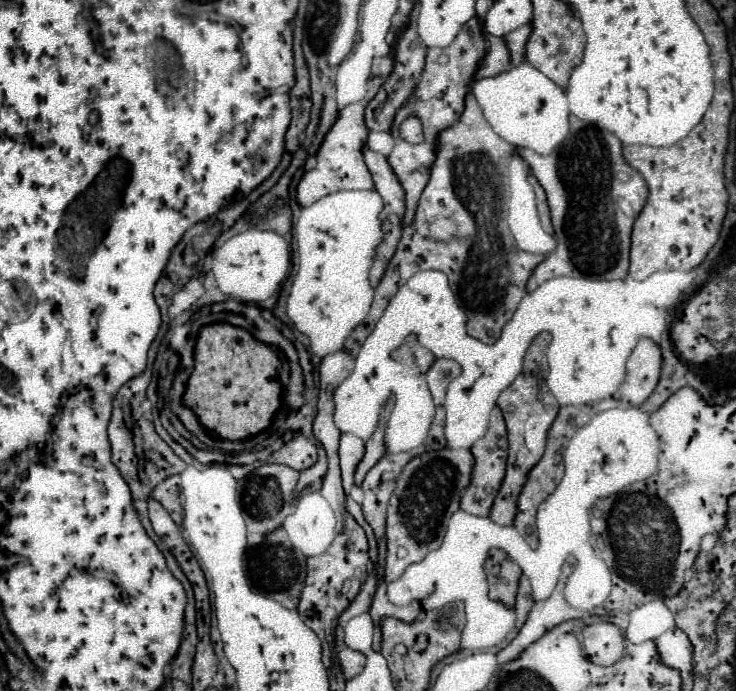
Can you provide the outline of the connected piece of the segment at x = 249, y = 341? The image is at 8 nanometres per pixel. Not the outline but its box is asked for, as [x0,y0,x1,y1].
[183,324,281,440]

